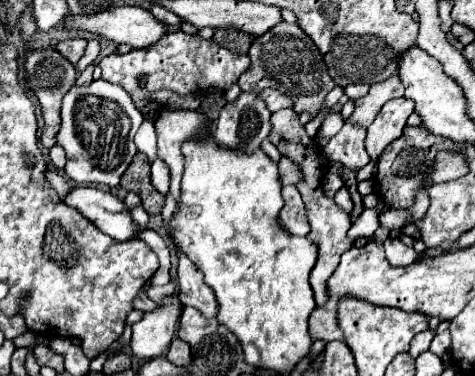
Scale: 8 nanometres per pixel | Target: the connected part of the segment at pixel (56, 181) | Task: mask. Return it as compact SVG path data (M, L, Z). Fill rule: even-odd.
M46 170L46 180L50 182L50 186L58 192L58 196L60 198L64 198L64 194L74 186L74 182L72 180L68 180L68 178L64 178L60 172L56 172L56 170Z

